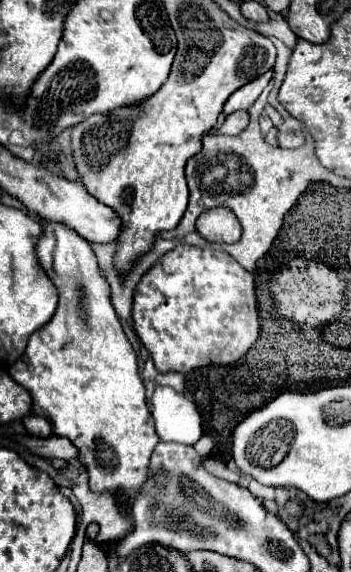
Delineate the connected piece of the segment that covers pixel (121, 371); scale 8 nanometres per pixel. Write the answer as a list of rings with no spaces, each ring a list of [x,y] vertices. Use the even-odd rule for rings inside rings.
[[[44,224],[44,234],[36,246],[36,256],[58,288],[60,302],[52,320],[30,336],[26,346],[26,368],[20,376],[16,376],[16,380],[34,400],[32,414],[48,418],[54,434],[70,438],[70,442],[78,448],[94,492],[124,490],[134,496],[146,480],[148,460],[160,438],[156,438],[154,426],[150,426],[150,410],[146,406],[144,384],[136,366],[136,354],[110,304],[110,286],[100,274],[88,240],[74,230],[68,230],[64,224]]]

